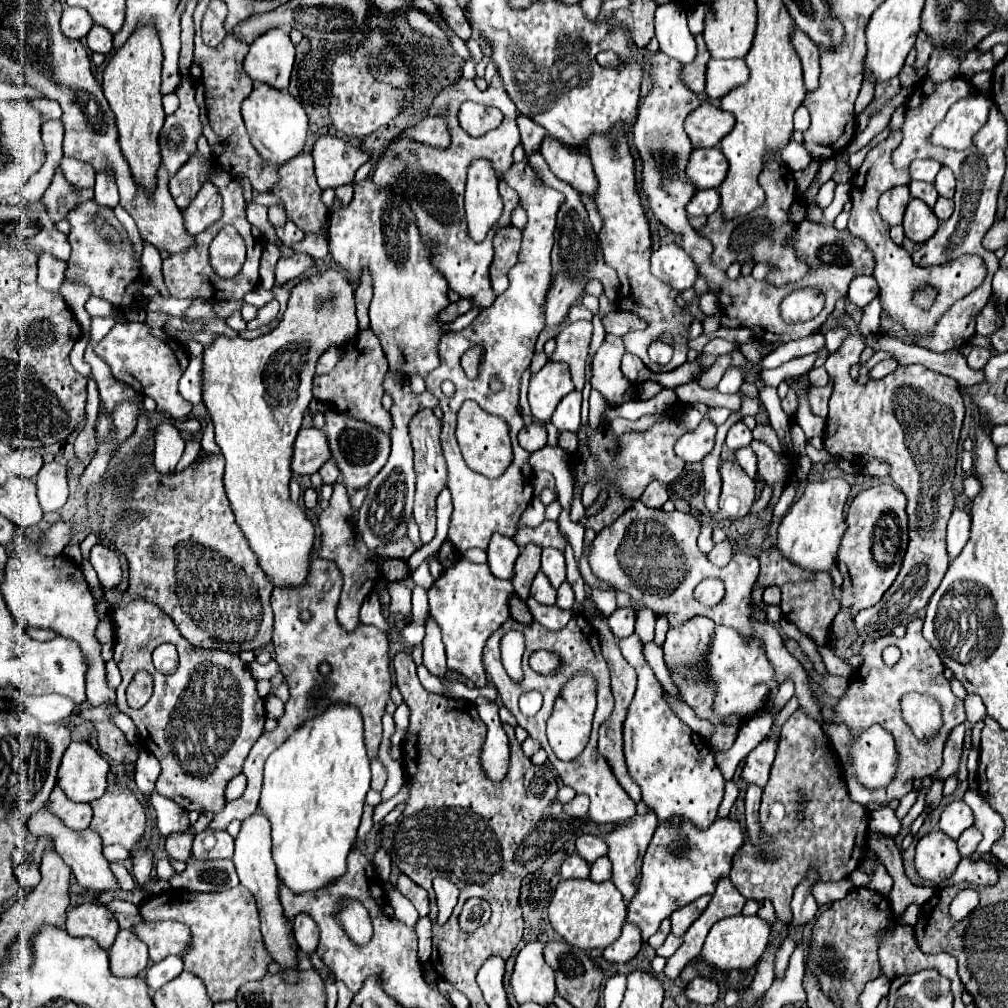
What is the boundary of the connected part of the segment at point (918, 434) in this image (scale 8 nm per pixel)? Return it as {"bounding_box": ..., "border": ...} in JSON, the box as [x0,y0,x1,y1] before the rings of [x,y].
{"bounding_box":[819,314,965,632],"border":[[[841,314],[833,322],[825,322],[819,332],[828,332],[833,328],[847,330],[847,338],[839,346],[835,354],[831,354],[825,362],[825,370],[829,376],[835,378],[835,388],[829,398],[829,416],[825,426],[825,450],[835,458],[849,460],[855,468],[863,468],[871,458],[879,458],[881,462],[889,464],[889,476],[891,480],[901,488],[901,492],[907,496],[907,514],[909,514],[909,546],[907,554],[901,566],[901,572],[895,580],[895,584],[889,588],[889,592],[883,596],[883,600],[863,612],[859,612],[853,620],[855,628],[861,626],[867,630],[869,626],[881,628],[881,632],[891,630],[895,624],[901,624],[915,616],[919,610],[923,610],[941,584],[947,568],[949,568],[949,556],[945,550],[945,528],[947,520],[953,512],[953,492],[951,482],[955,476],[955,456],[957,456],[957,440],[961,422],[965,416],[965,406],[961,392],[957,388],[957,382],[949,376],[943,376],[939,372],[933,372],[925,366],[911,364],[911,366],[897,366],[895,372],[891,372],[887,378],[871,380],[869,384],[861,386],[855,380],[851,380],[850,368],[859,363],[860,355],[866,347],[865,338],[859,332],[857,324],[849,314]]]}

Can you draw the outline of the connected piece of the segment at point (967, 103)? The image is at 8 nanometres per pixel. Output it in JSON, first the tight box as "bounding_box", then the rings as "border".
{"bounding_box":[931,96,991,150],"border":[[[969,96],[955,102],[941,124],[933,130],[931,142],[953,150],[971,146],[971,138],[987,122],[991,102],[989,96]]]}

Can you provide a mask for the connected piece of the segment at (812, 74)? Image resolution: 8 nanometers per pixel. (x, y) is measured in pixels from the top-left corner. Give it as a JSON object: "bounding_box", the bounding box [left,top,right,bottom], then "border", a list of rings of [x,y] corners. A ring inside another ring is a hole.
{"bounding_box":[793,28,819,92],"border":[[[799,28],[793,32],[793,44],[803,64],[805,88],[807,92],[813,92],[819,86],[819,50],[815,48],[815,44],[811,44],[809,36],[803,34]]]}

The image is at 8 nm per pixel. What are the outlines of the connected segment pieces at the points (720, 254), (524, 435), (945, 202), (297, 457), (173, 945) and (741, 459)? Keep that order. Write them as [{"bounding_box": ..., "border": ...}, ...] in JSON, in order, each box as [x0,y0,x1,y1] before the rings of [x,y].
[{"bounding_box":[701,152,809,286],"border":[[[767,152],[765,160],[763,160],[763,172],[759,174],[759,184],[765,190],[765,202],[757,210],[749,212],[747,216],[733,218],[733,220],[723,220],[723,212],[717,210],[715,214],[709,216],[707,226],[701,230],[701,234],[713,242],[713,248],[715,248],[713,264],[717,268],[727,270],[731,266],[731,262],[737,260],[743,264],[749,258],[753,258],[755,262],[771,262],[773,270],[769,272],[767,282],[771,282],[775,286],[785,286],[789,282],[801,280],[809,272],[807,264],[803,264],[789,246],[779,244],[785,240],[785,236],[789,236],[795,230],[795,226],[787,222],[789,206],[797,198],[793,172],[783,164],[779,154]]]},{"bounding_box":[519,422,547,452],"border":[[[533,422],[529,426],[523,426],[519,432],[519,444],[527,452],[535,452],[547,444],[547,428],[543,422]]]},{"bounding_box":[933,198,953,220],"border":[[[939,198],[937,204],[933,206],[933,212],[937,214],[939,220],[947,220],[947,218],[951,216],[951,212],[953,212],[953,200],[949,200],[949,198]]]},{"bounding_box":[293,428,331,474],"border":[[[319,428],[299,430],[295,440],[295,454],[293,454],[293,472],[295,474],[315,474],[319,468],[331,458],[331,450],[327,444],[327,436]]]},{"bounding_box":[133,920,191,962],"border":[[[145,920],[135,924],[133,934],[149,946],[149,958],[153,962],[163,960],[165,956],[183,956],[187,952],[187,944],[191,944],[191,932],[187,932],[185,924],[175,920],[147,924]]]},{"bounding_box":[735,446,757,478],"border":[[[745,446],[745,448],[741,448],[741,450],[735,452],[735,458],[737,458],[737,464],[739,464],[751,478],[755,478],[755,474],[757,474],[757,456],[755,456],[755,452],[753,452],[749,446]]]}]

